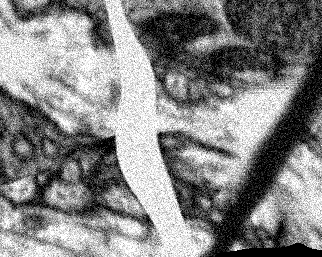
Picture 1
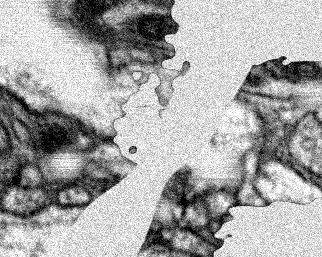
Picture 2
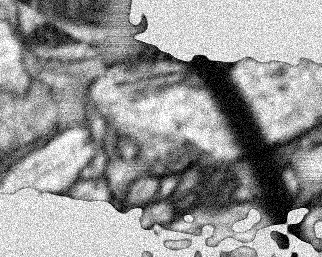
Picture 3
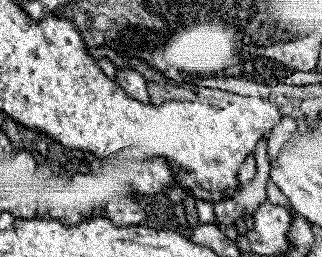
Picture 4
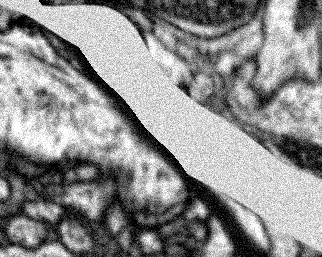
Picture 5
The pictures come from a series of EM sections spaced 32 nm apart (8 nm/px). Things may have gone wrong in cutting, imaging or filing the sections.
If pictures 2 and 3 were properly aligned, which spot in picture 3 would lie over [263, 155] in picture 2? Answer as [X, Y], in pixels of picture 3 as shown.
[85, 122]

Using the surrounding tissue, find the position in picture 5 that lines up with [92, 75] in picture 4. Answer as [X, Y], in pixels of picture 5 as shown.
[68, 72]

